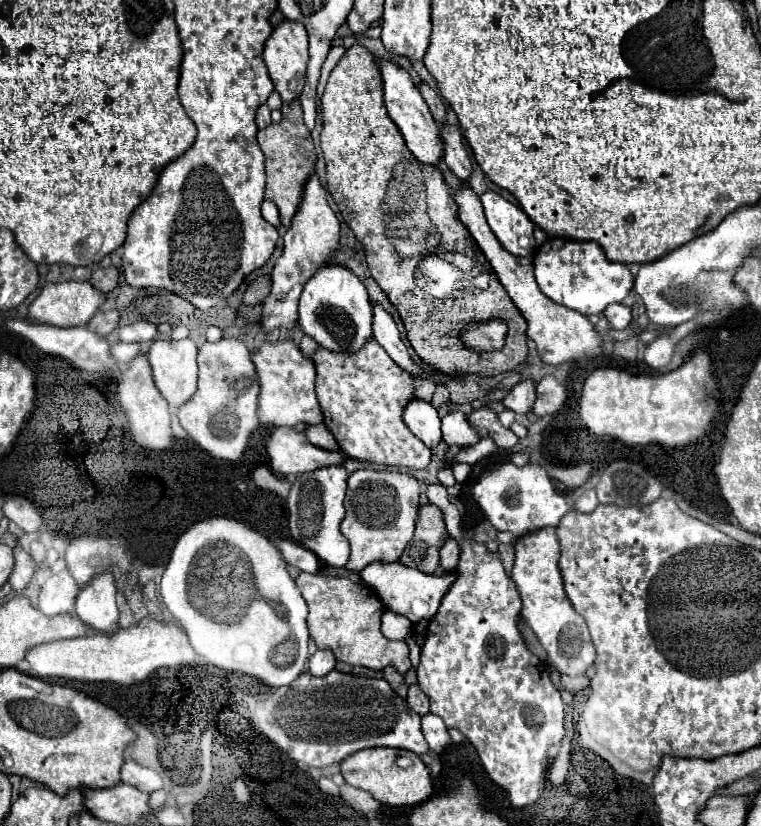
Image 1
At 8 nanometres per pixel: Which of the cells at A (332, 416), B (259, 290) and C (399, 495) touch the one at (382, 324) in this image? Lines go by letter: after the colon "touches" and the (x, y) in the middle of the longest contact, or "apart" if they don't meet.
A: touches (391, 357)
B: apart
C: apart

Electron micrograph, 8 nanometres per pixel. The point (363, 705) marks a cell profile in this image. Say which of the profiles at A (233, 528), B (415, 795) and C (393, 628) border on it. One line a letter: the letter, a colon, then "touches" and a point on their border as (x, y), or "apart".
A: touches (297, 678)
B: touches (378, 747)
C: apart

